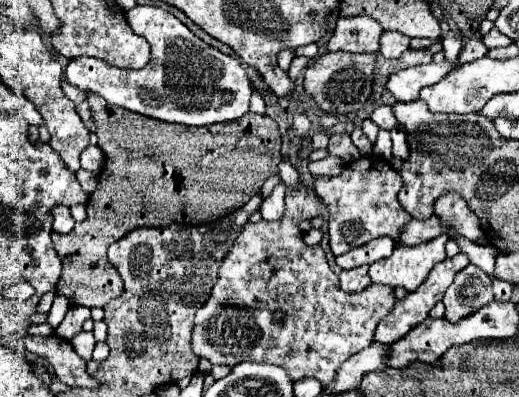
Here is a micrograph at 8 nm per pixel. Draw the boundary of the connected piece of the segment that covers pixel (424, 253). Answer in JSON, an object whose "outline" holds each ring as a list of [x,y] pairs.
{"outline":[[[446,235],[430,239],[420,245],[396,245],[392,257],[376,261],[370,265],[370,277],[374,283],[404,287],[406,291],[416,291],[432,267],[446,259]]]}

